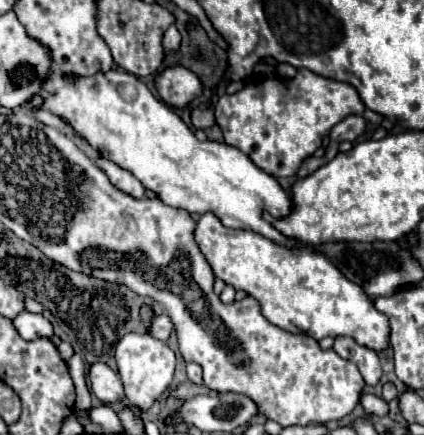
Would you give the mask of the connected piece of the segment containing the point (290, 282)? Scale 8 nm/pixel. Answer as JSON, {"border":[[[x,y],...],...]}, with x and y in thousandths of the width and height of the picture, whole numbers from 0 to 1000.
{"border":[[[483,490],[469,499],[465,522],[460,522],[460,554],[493,600],[502,628],[512,641],[526,641],[535,655],[554,664],[573,664],[583,678],[611,692],[616,720],[630,738],[644,747],[682,761],[682,766],[719,766],[738,779],[762,779],[771,770],[795,775],[833,775],[847,793],[861,793],[870,802],[899,807],[917,789],[917,743],[903,720],[894,720],[870,692],[870,683],[856,674],[856,664],[823,641],[809,637],[809,628],[757,582],[733,577],[729,568],[719,572],[677,572],[639,549],[606,540],[597,531],[568,531],[568,526],[535,526],[521,517],[521,508],[502,490]]]}

